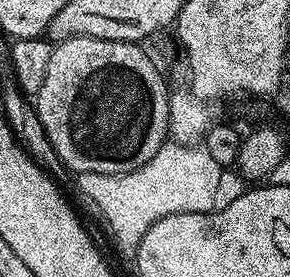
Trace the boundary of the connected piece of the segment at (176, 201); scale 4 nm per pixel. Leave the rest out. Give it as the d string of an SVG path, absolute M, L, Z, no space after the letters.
M166 141L140 168L127 174L84 172L77 175L78 190L98 209L113 245L122 250L137 251L140 240L160 220L173 214L209 214L214 210L216 187L224 171L208 156L205 145Z

